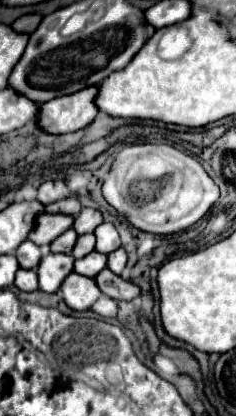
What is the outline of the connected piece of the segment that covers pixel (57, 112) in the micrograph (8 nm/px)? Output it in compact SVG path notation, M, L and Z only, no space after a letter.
M87 87L83 91L61 95L59 99L51 99L41 107L39 125L47 133L73 133L77 129L87 127L99 115L99 107L95 107L97 87Z

